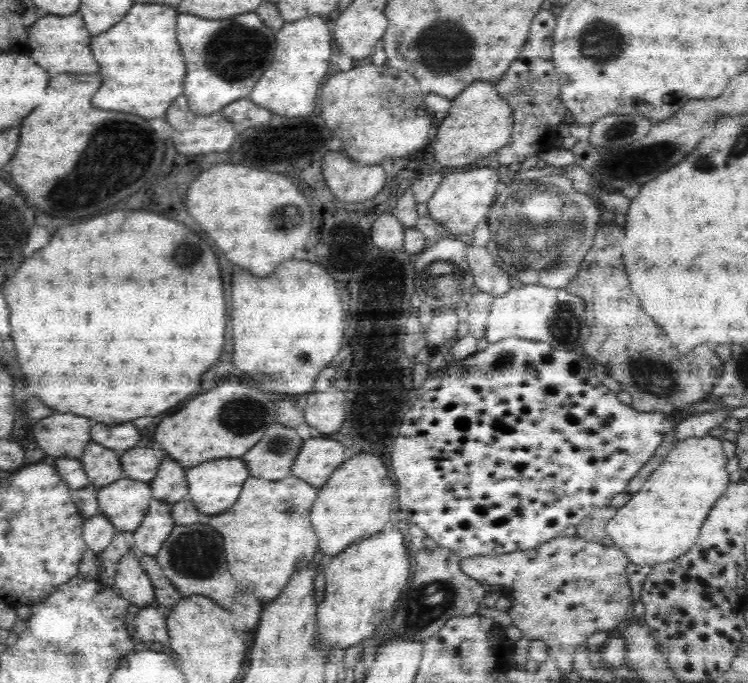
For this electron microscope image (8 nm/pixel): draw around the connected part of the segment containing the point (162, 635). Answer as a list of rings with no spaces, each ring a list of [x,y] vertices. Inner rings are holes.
[[[154,606],[141,608],[135,614],[134,628],[136,636],[144,642],[168,643],[169,630],[167,627],[167,618],[160,614]]]

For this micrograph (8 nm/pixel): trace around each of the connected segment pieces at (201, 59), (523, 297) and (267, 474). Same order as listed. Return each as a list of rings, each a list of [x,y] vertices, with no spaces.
[[[256,12],[230,16],[218,20],[204,20],[200,16],[192,14],[180,14],[178,20],[178,44],[182,48],[184,60],[186,60],[186,80],[184,80],[184,96],[188,98],[190,110],[194,114],[210,115],[221,111],[227,104],[232,104],[240,98],[248,97],[250,90],[254,88],[256,80],[268,70],[268,64],[272,64],[272,56],[276,52],[276,34],[268,26],[264,26],[263,20]]]
[[[523,285],[511,288],[503,295],[496,296],[491,304],[485,337],[490,343],[510,337],[546,342],[554,349],[587,347],[590,336],[586,320],[584,299],[566,289],[553,289],[541,285]]]
[[[274,423],[267,426],[264,440],[260,440],[241,459],[252,476],[268,481],[283,480],[291,475],[292,464],[303,442],[295,429]]]

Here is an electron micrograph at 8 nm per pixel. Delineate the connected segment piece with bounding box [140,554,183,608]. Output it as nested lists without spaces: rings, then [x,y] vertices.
[[[140,554],[140,562],[145,573],[151,580],[154,587],[155,599],[158,601],[158,604],[171,608],[183,599],[183,596],[176,590],[170,579],[162,572],[160,565],[154,557]]]

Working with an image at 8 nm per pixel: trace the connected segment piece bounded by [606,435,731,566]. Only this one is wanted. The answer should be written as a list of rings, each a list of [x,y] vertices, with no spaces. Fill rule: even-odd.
[[[692,436],[676,443],[640,492],[617,510],[606,526],[606,534],[636,565],[652,566],[686,555],[696,544],[714,504],[731,484],[726,471],[728,459],[719,437]]]

